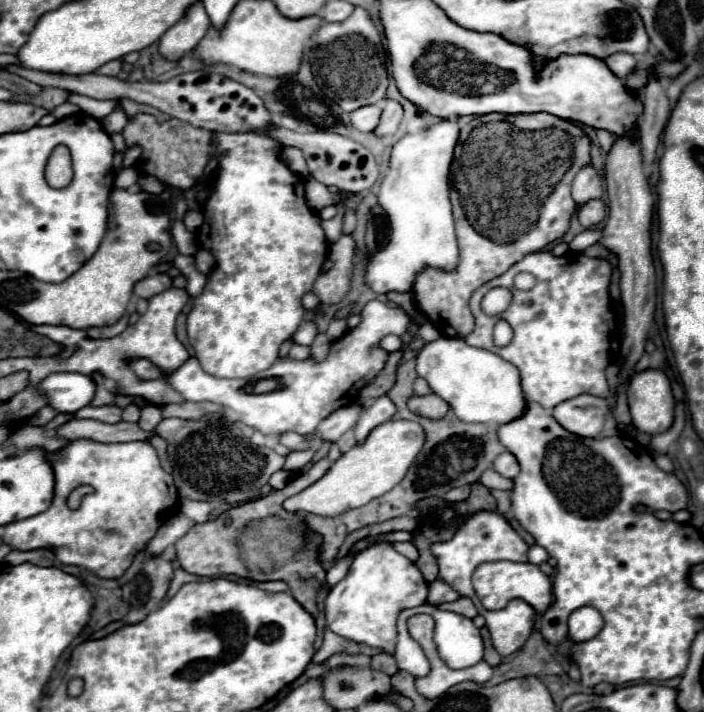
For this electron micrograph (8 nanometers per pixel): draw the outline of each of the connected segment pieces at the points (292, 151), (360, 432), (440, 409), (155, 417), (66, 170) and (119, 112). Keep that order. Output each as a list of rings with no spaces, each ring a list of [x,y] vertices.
[[[284,147],[284,149],[282,149],[282,159],[284,159],[284,163],[286,163],[296,175],[308,177],[308,165],[306,165],[300,149],[296,149],[296,147]]]
[[[384,395],[384,397],[378,397],[376,401],[372,401],[372,405],[366,407],[366,409],[360,413],[360,419],[358,419],[356,427],[354,427],[354,431],[356,431],[356,441],[362,443],[362,441],[366,439],[366,435],[368,435],[374,427],[390,421],[390,419],[394,417],[394,413],[396,413],[396,405],[394,405],[386,395]]]
[[[430,393],[430,395],[424,395],[424,397],[410,397],[408,409],[414,415],[438,421],[440,417],[446,417],[446,413],[448,413],[450,407],[448,407],[448,403],[444,399],[440,399],[438,395]]]
[[[144,405],[142,407],[142,417],[140,417],[138,425],[144,431],[154,431],[160,421],[162,421],[162,415],[160,415],[160,409],[156,405]]]
[[[52,153],[46,165],[46,181],[50,187],[66,187],[72,181],[72,163],[68,153]]]
[[[118,105],[118,107],[108,115],[108,117],[102,119],[102,125],[104,125],[104,129],[106,129],[108,133],[122,131],[126,123],[128,123],[128,117],[126,117],[126,113],[124,113],[124,109],[122,109],[120,105]]]

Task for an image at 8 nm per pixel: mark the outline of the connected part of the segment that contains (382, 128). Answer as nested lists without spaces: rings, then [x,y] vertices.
[[[386,97],[382,101],[382,117],[380,117],[380,123],[374,129],[374,133],[380,135],[380,137],[394,135],[398,125],[400,125],[400,119],[402,119],[402,105],[398,101]]]

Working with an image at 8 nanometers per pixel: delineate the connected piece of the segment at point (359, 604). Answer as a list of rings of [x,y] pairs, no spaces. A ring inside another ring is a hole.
[[[376,543],[360,551],[348,575],[330,589],[324,601],[326,627],[340,637],[354,643],[378,647],[392,655],[396,645],[396,617],[406,607],[416,607],[426,601],[428,583],[420,569],[404,555],[400,555],[390,543]]]

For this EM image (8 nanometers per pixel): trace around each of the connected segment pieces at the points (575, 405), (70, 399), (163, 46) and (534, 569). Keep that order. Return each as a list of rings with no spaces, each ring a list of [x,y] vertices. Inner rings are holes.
[[[594,395],[568,399],[552,409],[556,421],[580,437],[596,437],[608,417],[608,401]]]
[[[54,373],[40,383],[40,391],[58,413],[76,413],[92,403],[96,383],[82,373]]]
[[[194,3],[186,11],[186,15],[162,35],[162,39],[158,43],[160,55],[166,61],[180,61],[184,55],[188,55],[196,49],[200,39],[206,35],[208,27],[210,27],[210,19],[208,19],[202,3]]]
[[[494,561],[494,563],[482,563],[472,577],[474,591],[480,597],[482,605],[486,609],[504,609],[508,601],[522,599],[528,605],[534,607],[534,611],[542,613],[552,603],[552,583],[550,579],[538,569],[538,565],[532,563],[512,563],[512,561]]]

